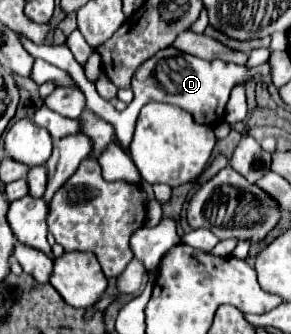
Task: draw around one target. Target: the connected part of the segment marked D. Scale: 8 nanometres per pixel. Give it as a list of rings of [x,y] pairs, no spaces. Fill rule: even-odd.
[[[17,32],[17,36],[19,36],[23,48],[27,48],[33,58],[41,58],[41,60],[45,60],[45,62],[49,62],[49,64],[57,64],[61,70],[65,70],[65,72],[71,74],[71,78],[77,82],[77,86],[81,88],[81,92],[83,92],[85,98],[87,98],[87,108],[93,110],[99,118],[107,120],[107,122],[115,128],[117,142],[119,142],[119,146],[123,146],[123,148],[129,146],[129,142],[131,142],[131,138],[133,138],[133,128],[135,128],[135,120],[137,120],[137,116],[139,116],[139,110],[141,110],[147,102],[177,104],[179,108],[187,110],[197,124],[217,126],[217,124],[223,120],[223,116],[225,116],[225,106],[227,106],[227,102],[229,102],[231,90],[233,90],[235,86],[239,86],[239,84],[251,82],[255,76],[267,76],[267,74],[269,74],[268,62],[261,64],[261,66],[255,66],[255,68],[247,68],[247,66],[237,66],[237,64],[229,64],[229,62],[223,62],[223,60],[203,60],[203,58],[197,58],[197,56],[191,56],[191,54],[185,54],[185,52],[179,52],[177,48],[169,46],[169,48],[163,48],[163,52],[157,52],[151,60],[143,62],[143,64],[137,68],[137,72],[135,72],[135,76],[133,76],[133,80],[131,80],[131,90],[133,90],[135,98],[133,98],[133,102],[131,102],[123,112],[117,112],[109,102],[105,102],[105,100],[97,94],[93,82],[89,82],[89,80],[85,78],[83,66],[75,60],[73,52],[71,52],[65,44],[61,44],[61,46],[57,46],[57,44],[51,46],[51,44],[47,44],[47,42],[35,44],[35,42],[27,40],[27,36],[23,36],[23,34],[19,34],[19,32]]]

